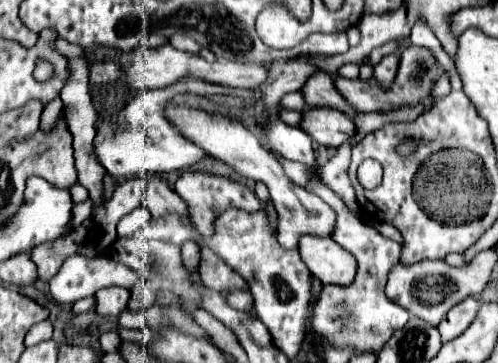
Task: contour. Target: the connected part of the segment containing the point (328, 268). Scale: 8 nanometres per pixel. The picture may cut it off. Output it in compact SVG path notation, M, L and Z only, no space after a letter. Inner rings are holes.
M303 237L299 241L301 257L309 271L325 285L341 285L347 287L353 283L357 273L355 257L337 245L333 239L317 239Z

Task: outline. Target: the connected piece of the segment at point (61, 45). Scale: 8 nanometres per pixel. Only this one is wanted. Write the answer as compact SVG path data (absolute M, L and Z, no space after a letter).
M60 37L53 42L53 47L68 58L84 57L85 55L85 51L80 46L71 44Z

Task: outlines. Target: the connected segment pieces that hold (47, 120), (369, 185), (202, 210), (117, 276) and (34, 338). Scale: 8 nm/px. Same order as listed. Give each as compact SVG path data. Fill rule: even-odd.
M55 99L41 113L41 129L51 131L55 127L55 123L59 121L59 115L61 115L61 99Z
M370 159L365 160L358 168L357 177L365 189L372 190L382 182L383 169L379 162Z
M197 169L183 171L175 183L175 191L177 191L177 195L183 197L183 201L187 201L189 215L191 215L191 219L197 221L199 231L207 231L207 223L213 223L215 217L219 215L219 211L225 211L225 207L243 207L247 211L257 211L261 207L259 199L247 185L233 181L229 177L223 177L223 175L213 175L213 173L205 173L205 171L197 171Z
M83 255L67 257L59 269L59 273L51 279L51 295L57 303L75 303L83 297L93 297L101 287L119 285L125 289L131 289L137 283L137 273L129 267L113 261L111 257L99 257L99 259L87 259Z
M43 321L43 323L33 325L33 327L29 329L27 337L25 337L25 347L33 347L33 345L37 345L37 343L41 343L41 341L51 339L51 333L53 333L53 327L51 327L49 321Z

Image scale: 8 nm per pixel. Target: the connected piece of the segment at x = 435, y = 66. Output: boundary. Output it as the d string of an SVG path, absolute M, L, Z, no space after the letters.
M407 45L401 53L401 59L399 59L399 69L397 69L397 75L391 83L391 87L381 87L375 77L371 79L343 79L343 77L337 77L337 89L339 93L343 93L343 97L355 107L355 111L359 113L375 113L375 111L389 111L389 109L399 109L403 105L409 105L409 107L415 107L421 99L427 99L431 95L431 89L433 89L433 83L437 81L437 77L441 75L441 65L437 63L435 55L425 49L425 47L417 47L417 45Z

